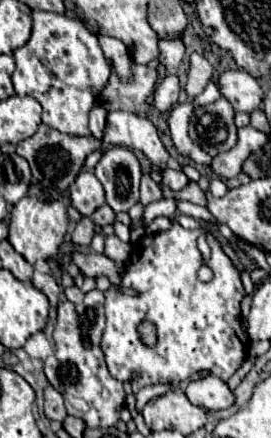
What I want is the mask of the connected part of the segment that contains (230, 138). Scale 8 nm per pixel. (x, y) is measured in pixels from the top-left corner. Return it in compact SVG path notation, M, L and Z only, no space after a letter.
M225 97L199 107L191 115L189 137L211 157L229 151L237 143L237 127L233 123L233 107Z

